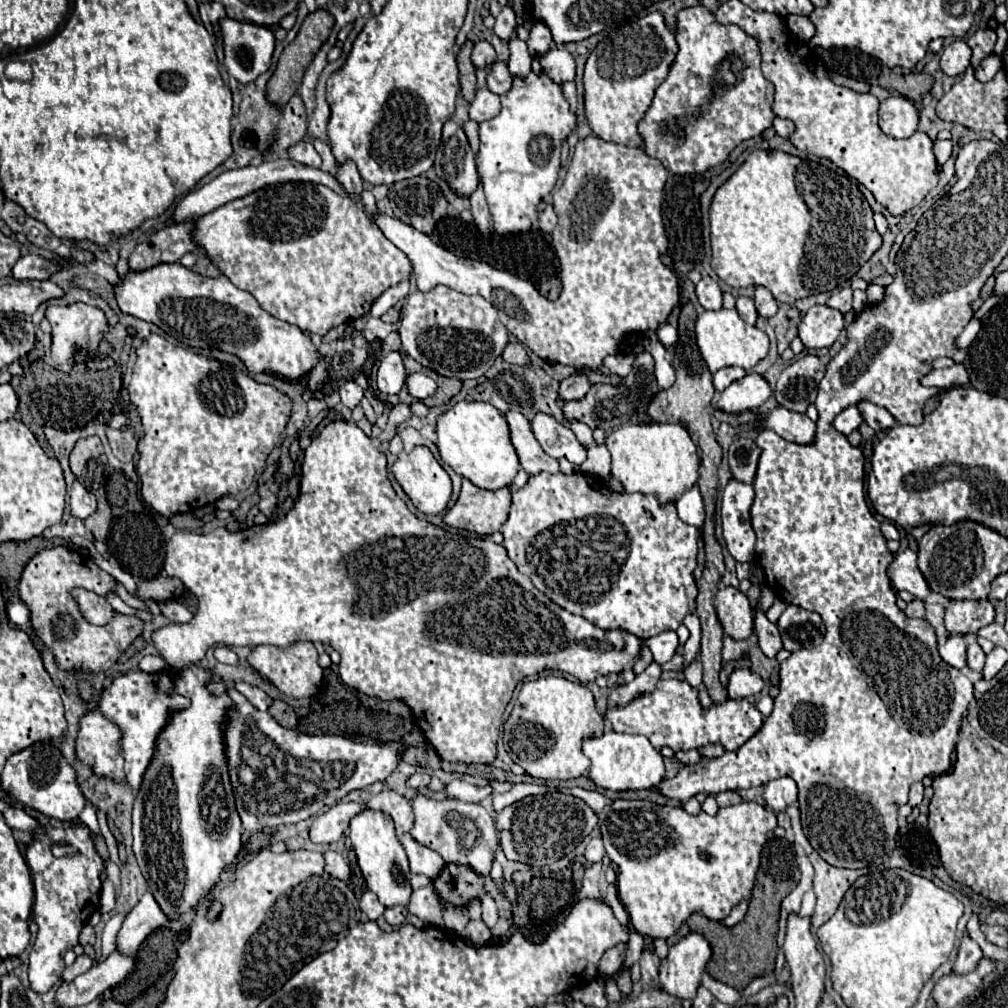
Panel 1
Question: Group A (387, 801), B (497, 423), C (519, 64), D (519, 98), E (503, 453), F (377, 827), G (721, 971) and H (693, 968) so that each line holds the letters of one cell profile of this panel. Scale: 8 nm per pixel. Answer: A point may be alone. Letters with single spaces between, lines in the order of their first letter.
A
B E
C
D
F
G
H

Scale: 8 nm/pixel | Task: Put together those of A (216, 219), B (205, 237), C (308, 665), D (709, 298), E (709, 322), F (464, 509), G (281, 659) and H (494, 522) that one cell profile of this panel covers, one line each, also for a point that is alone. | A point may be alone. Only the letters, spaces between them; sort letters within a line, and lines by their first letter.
A B
C G
D
E
F H

